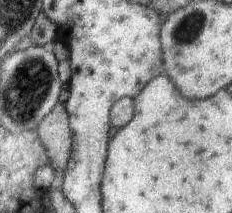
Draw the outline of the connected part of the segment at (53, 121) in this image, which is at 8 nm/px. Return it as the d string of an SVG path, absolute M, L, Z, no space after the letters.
M59 103L54 113L39 125L38 135L51 155L52 166L67 172L75 150L75 135L71 129L70 113L66 103Z

